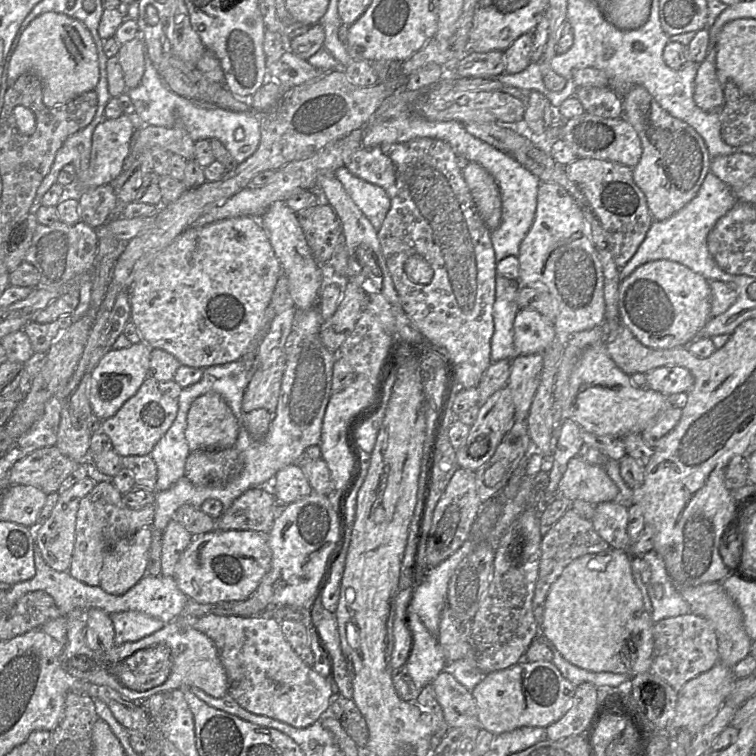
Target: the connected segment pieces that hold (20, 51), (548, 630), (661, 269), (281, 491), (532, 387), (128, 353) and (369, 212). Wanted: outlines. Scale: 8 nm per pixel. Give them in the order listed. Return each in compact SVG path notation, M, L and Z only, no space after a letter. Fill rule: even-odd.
M46 12L46 13L39 15L26 27L26 29L21 35L17 48L15 49L12 55L12 58L9 62L9 69L8 69L8 76L7 76L7 89L8 87L14 84L14 82L17 80L17 78L20 75L27 73L27 72L32 72L36 74L41 80L42 92L43 92L43 103L47 107L55 107L57 105L63 105L83 93L94 90L99 81L99 61L98 61L96 45L94 43L93 37L90 31L80 21L74 18L71 18L65 14L56 13L56 12Z
M610 548L603 553L586 554L576 558L564 568L560 576L552 583L545 600L543 621L539 627L541 634L555 646L565 660L588 671L621 673L627 674L630 677L650 671L653 651L652 631L654 622L651 619L651 615L644 608L642 594L634 583L632 573L630 554L628 551Z
M671 260L647 262L620 281L618 309L621 323L643 345L653 349L688 346L711 318L709 281Z
M291 464L281 469L271 483L271 490L280 504L296 502L313 492L299 464Z
M543 353L518 355L511 362L507 387L515 407L515 420L526 419L541 380Z
M141 341L128 348L111 349L91 373L89 401L94 415L101 421L112 417L140 388L149 376L151 348Z
M346 167L338 168L334 176L378 232L390 209L390 199L386 191L355 176Z

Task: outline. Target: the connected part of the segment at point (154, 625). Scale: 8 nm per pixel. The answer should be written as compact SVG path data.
M126 611L111 614L114 627L114 643L121 645L136 642L151 635L165 626L165 622L141 612Z

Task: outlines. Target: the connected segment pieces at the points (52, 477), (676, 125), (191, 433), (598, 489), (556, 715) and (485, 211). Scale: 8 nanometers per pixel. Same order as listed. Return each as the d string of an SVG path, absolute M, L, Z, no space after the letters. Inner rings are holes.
M56 445L43 447L14 464L10 485L31 485L48 495L58 491L62 481L80 462L64 455Z
M633 86L622 98L622 104L623 116L636 130L643 148L640 161L633 167L633 180L645 195L653 220L666 220L697 195L710 171L711 157L705 141L693 127L664 110L643 86Z
M209 392L192 402L185 429L191 452L234 447L238 433L238 421L219 394Z
M579 455L569 460L557 488L557 496L571 502L581 499L593 505L615 501L618 493L605 466L590 464Z
M521 660L506 669L487 673L471 694L477 705L480 727L496 736L525 726L546 728L556 722L569 708L575 688L576 686L567 680L551 661Z
M463 161L462 174L478 213L490 231L496 229L502 216L502 202L497 182L476 162Z

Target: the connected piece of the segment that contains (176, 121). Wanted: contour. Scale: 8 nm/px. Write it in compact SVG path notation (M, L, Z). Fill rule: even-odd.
M146 46L144 60L145 68L139 85L125 90L134 105L134 118L139 124L167 128L180 126L194 142L218 139L238 164L256 151L260 143L260 114L253 110L234 112L182 97L165 84L146 52Z

